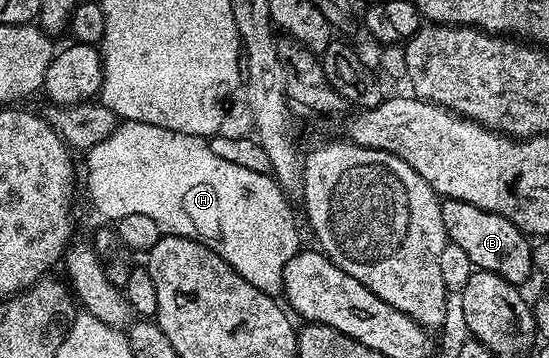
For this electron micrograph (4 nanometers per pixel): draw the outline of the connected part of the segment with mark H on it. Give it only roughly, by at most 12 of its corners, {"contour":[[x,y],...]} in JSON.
{"contour":[[118,123],[99,215],[143,214],[271,297],[302,247],[272,175],[204,136]]}

